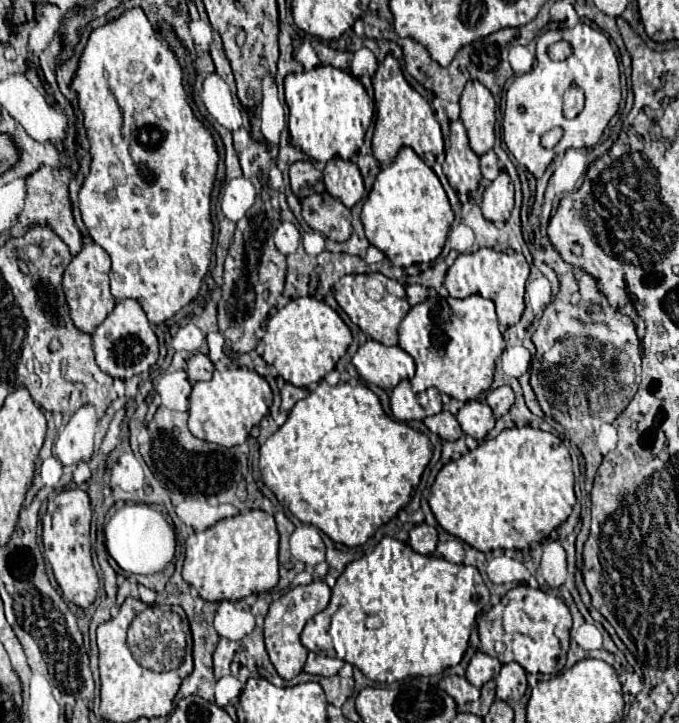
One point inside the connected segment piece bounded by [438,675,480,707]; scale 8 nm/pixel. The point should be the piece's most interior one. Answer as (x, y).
(458, 688)

